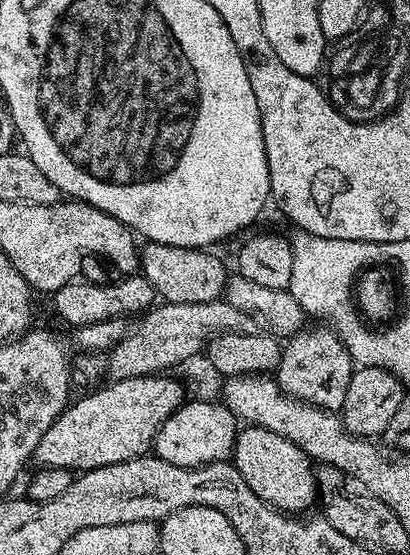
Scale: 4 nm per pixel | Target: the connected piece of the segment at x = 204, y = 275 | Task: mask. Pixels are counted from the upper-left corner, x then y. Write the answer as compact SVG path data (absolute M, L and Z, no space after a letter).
M149 241L139 250L139 255L139 272L154 287L156 296L161 302L169 305L210 303L225 296L225 285L230 276L230 269L224 266L222 258L215 257L207 248L174 247L166 243Z

